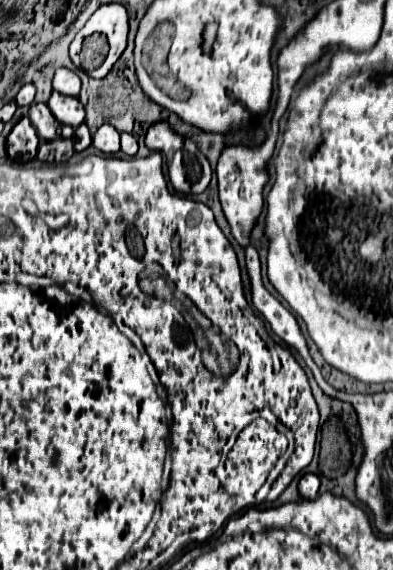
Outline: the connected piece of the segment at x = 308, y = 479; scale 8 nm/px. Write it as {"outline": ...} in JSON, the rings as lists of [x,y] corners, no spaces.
{"outline":[[[303,474],[299,480],[299,494],[303,498],[315,498],[319,492],[319,476],[317,474]]]}

